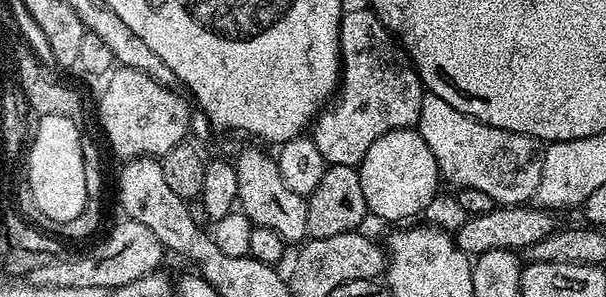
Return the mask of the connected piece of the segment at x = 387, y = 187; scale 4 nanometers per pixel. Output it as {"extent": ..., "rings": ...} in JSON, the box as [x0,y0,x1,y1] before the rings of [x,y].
{"extent":[356,128,440,222],"rings":[[[414,128],[392,130],[376,138],[376,142],[368,146],[368,154],[364,154],[356,167],[360,174],[360,191],[364,193],[367,213],[378,216],[384,222],[410,222],[421,217],[428,202],[432,202],[432,198],[440,192],[436,158],[432,158],[428,142],[424,142],[422,135]]]}

